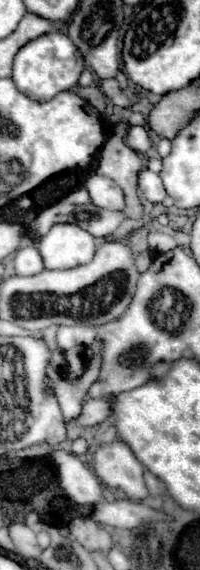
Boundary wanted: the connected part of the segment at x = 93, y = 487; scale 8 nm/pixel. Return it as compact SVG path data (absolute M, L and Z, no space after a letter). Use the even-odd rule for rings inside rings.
M56 450L50 460L58 468L58 482L66 496L76 504L102 504L104 492L98 476L74 454Z

